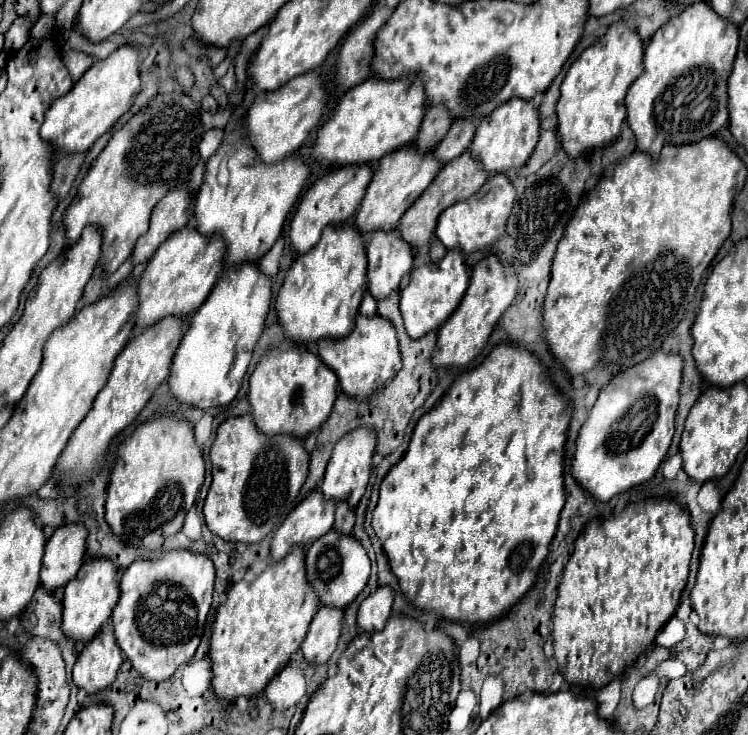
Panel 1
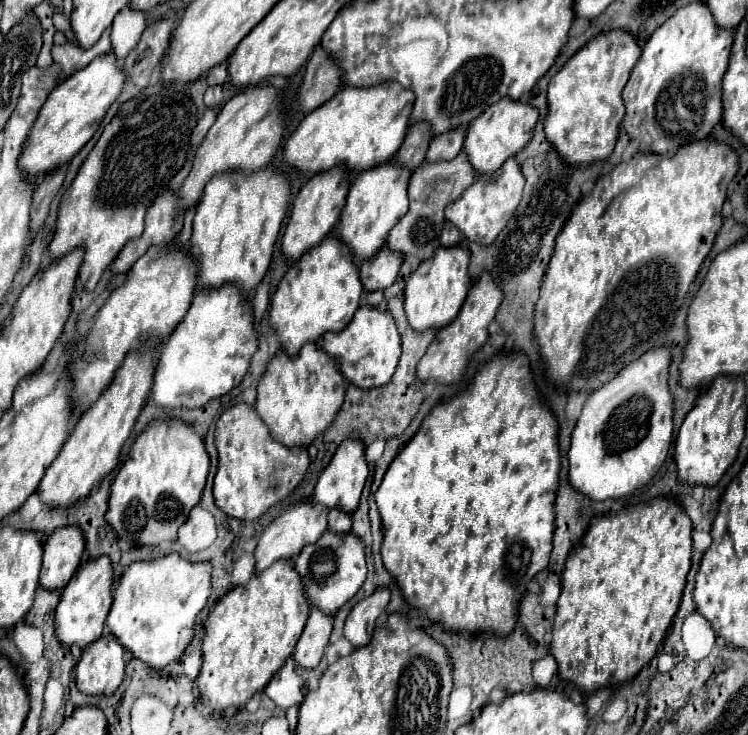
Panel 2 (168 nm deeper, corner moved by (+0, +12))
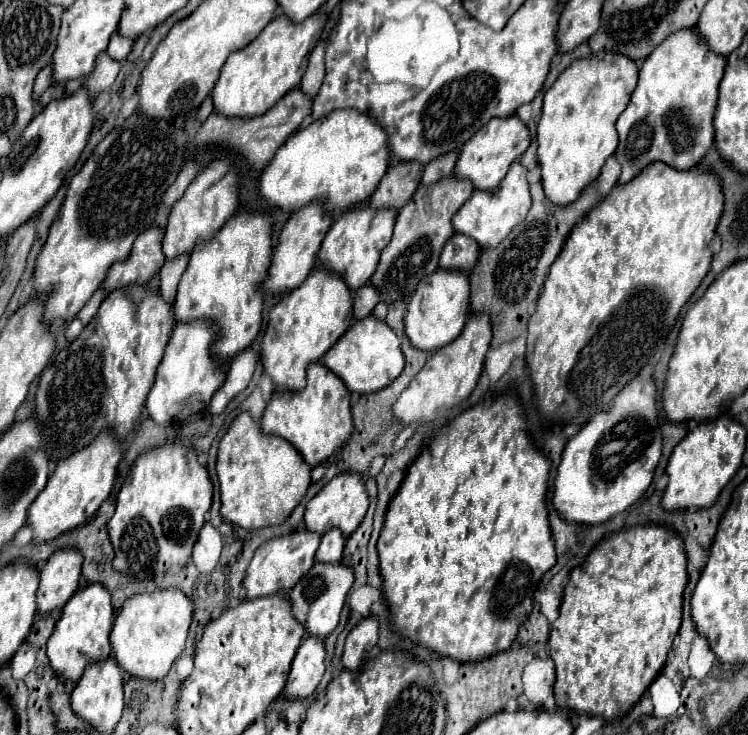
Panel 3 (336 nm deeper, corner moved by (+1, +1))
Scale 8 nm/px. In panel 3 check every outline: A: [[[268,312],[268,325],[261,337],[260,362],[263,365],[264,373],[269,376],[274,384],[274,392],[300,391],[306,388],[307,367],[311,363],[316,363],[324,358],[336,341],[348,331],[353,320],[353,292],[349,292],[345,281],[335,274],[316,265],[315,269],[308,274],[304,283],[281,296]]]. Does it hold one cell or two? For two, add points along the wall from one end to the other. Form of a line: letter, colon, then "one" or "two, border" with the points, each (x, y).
A: one

